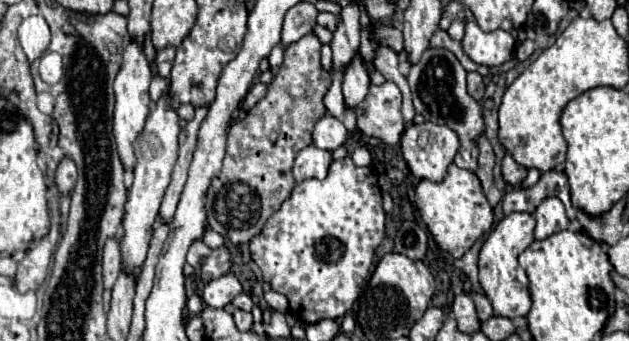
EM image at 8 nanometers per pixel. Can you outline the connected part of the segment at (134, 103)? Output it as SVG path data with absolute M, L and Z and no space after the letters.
M128 40L126 48L124 48L122 68L120 68L120 72L114 80L116 106L114 106L114 122L112 122L112 132L114 132L114 138L116 138L118 156L120 156L124 168L134 168L134 162L136 162L134 140L142 132L146 116L150 112L150 94L148 94L150 80L152 80L152 72L150 72L150 62L144 56L144 50L136 42Z

